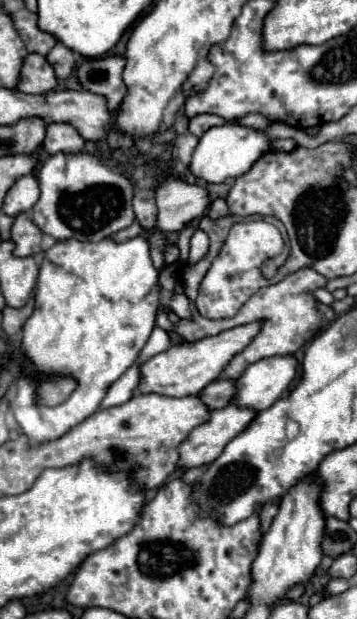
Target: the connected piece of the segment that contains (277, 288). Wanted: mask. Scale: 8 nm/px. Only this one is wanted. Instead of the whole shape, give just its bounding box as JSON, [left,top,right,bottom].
[174,269,328,379]

